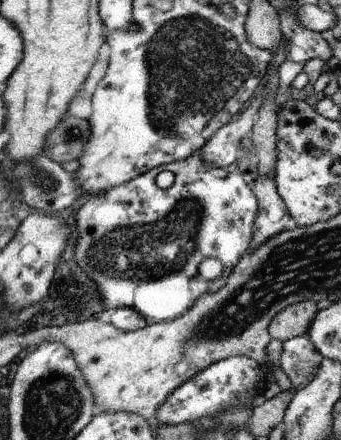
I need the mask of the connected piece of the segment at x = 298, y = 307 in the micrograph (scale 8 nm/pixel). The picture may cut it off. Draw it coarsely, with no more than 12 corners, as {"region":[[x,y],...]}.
{"region":[[302,301],[278,312],[269,324],[282,343],[306,335],[317,302]]}

